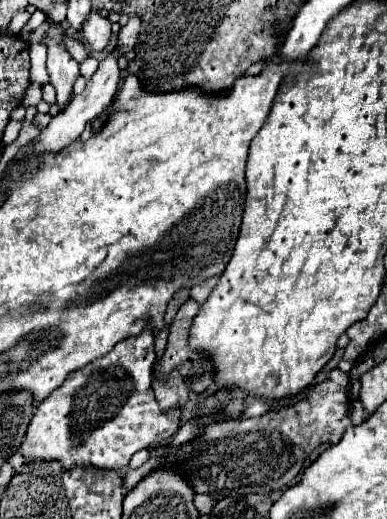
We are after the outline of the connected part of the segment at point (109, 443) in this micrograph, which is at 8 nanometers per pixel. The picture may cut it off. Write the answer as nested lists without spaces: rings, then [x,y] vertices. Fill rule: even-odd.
[[[145,330],[139,336],[121,340],[107,356],[93,360],[77,372],[71,372],[65,382],[57,390],[53,390],[51,396],[45,398],[45,402],[39,404],[35,416],[31,418],[31,424],[19,446],[23,458],[43,458],[45,462],[59,462],[65,470],[71,470],[73,466],[125,470],[137,450],[153,448],[167,442],[179,428],[181,412],[169,410],[167,414],[163,414],[155,400],[151,388],[151,372],[155,364],[153,340],[153,332]]]

